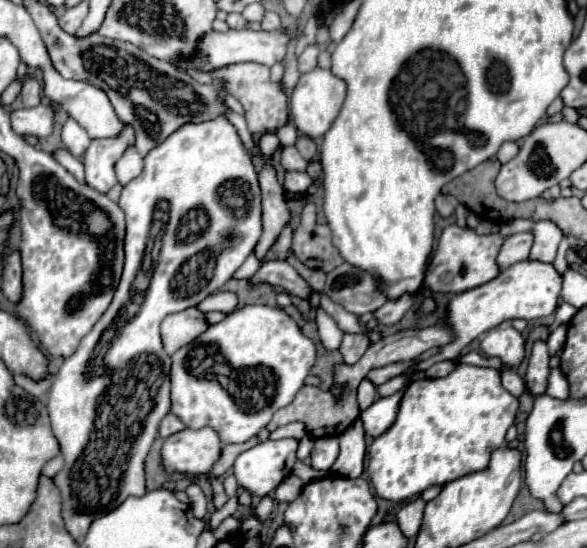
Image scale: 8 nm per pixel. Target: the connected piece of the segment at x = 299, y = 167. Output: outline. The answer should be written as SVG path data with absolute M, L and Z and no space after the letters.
M284 147L280 163L286 171L306 171L306 161L296 147Z

